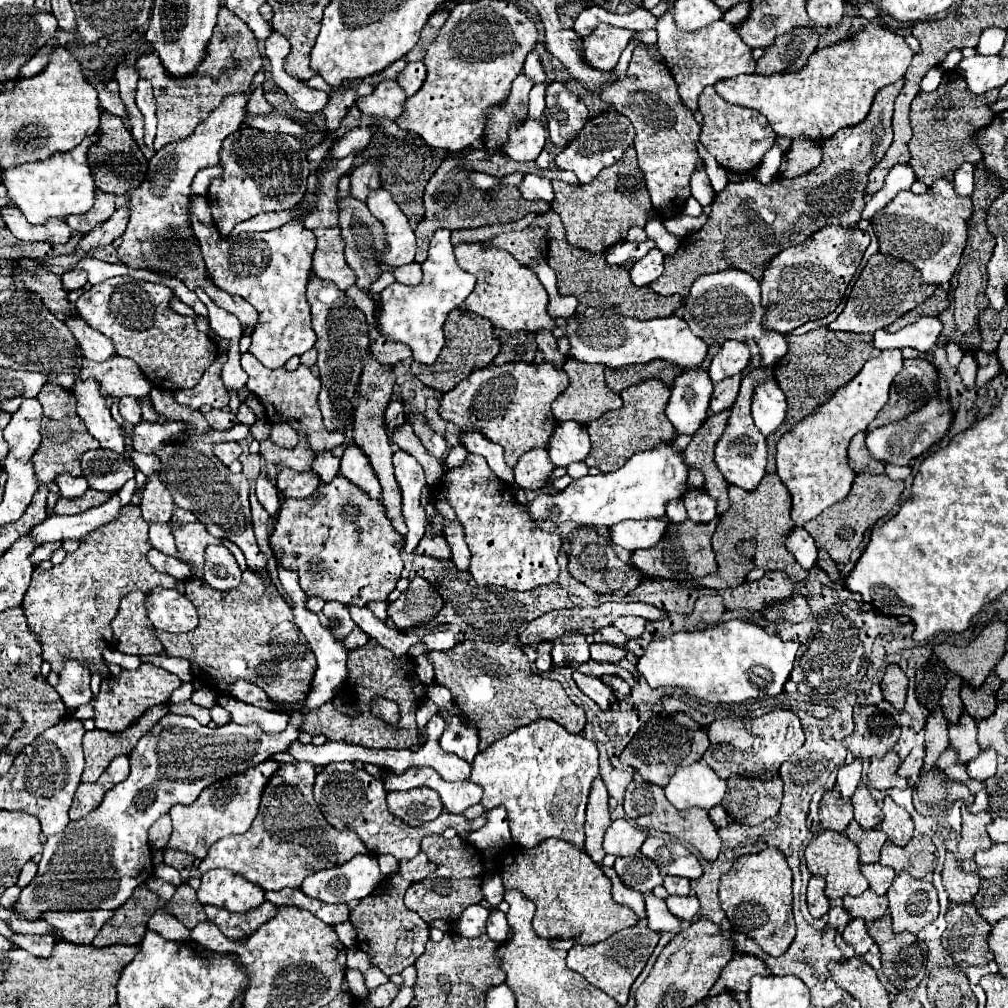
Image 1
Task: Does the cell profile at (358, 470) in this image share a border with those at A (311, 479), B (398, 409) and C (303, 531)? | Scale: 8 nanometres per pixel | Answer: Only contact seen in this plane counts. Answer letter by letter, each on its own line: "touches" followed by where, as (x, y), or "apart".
A: apart
B: touches (372, 467)
C: touches (358, 486)

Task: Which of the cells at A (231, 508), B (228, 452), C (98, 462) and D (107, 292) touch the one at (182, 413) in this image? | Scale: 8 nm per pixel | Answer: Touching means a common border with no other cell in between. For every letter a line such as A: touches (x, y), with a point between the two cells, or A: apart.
A: touches (188, 422)
B: apart
C: apart
D: touches (164, 389)

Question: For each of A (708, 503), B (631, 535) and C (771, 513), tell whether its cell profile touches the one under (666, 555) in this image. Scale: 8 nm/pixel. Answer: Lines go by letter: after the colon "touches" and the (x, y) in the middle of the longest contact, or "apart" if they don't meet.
A: touches (701, 522)
B: touches (656, 543)
C: touches (704, 575)

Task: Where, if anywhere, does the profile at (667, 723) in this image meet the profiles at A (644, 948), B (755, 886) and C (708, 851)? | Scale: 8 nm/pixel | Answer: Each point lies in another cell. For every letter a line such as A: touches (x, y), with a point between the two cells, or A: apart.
A: apart
B: apart
C: touches (653, 783)

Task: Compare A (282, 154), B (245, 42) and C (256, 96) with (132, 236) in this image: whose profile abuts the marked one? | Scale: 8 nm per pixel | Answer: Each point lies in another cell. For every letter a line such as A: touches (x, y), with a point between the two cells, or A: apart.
A: touches (222, 143)
B: touches (204, 119)
C: touches (246, 102)

